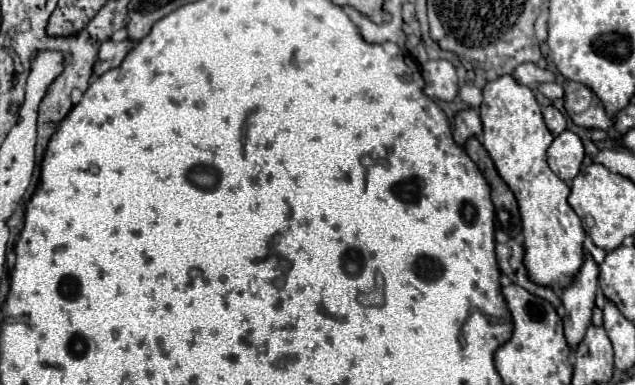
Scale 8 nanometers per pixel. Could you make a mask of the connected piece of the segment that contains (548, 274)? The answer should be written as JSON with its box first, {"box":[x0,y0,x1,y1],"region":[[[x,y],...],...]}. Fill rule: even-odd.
{"box":[479,75,585,287],"region":[[[499,75],[485,83],[479,115],[483,123],[483,145],[519,203],[525,237],[525,267],[535,283],[547,287],[559,283],[565,287],[581,267],[585,231],[567,201],[569,187],[547,165],[545,153],[553,135],[545,127],[535,93],[513,75]]]}

